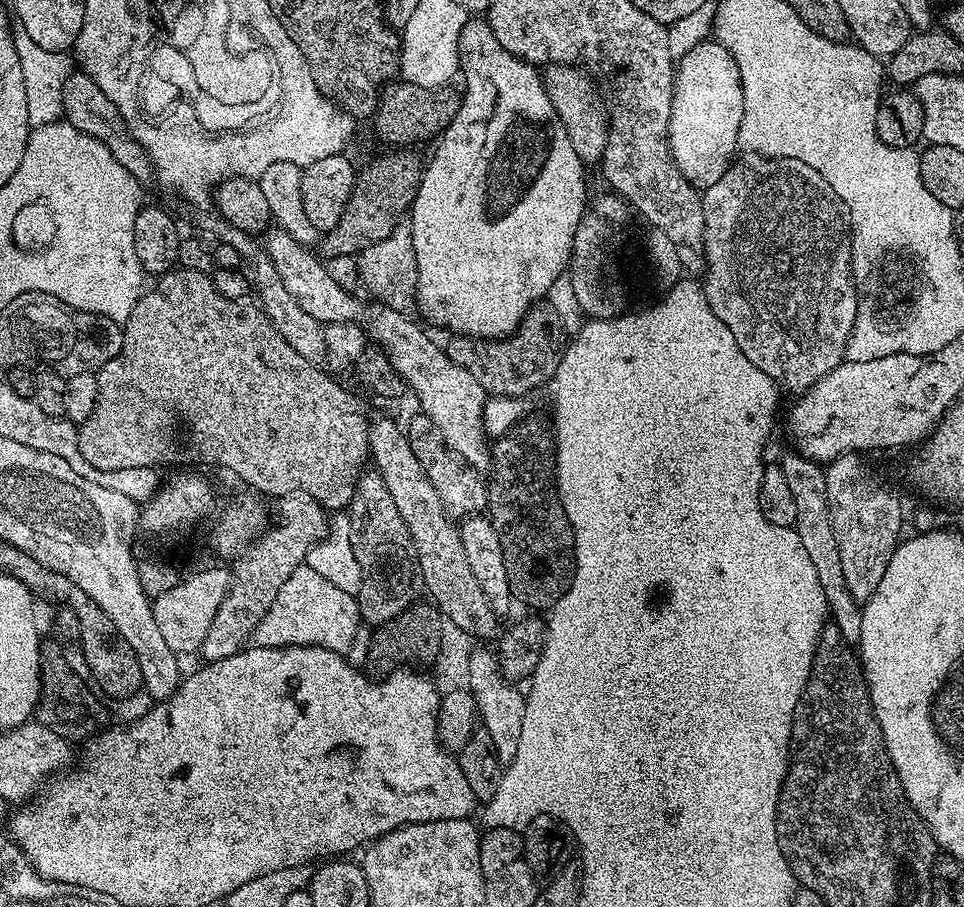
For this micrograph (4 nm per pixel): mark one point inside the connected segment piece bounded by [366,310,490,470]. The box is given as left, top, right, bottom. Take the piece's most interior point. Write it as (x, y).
(450, 396)

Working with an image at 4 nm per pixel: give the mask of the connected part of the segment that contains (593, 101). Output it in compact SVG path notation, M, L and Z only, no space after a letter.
M553 62L543 65L542 68L550 102L554 102L554 110L558 118L562 118L562 126L566 126L566 134L570 134L570 142L574 144L581 163L591 166L599 165L604 159L608 141L608 113L602 100L595 96L596 88L587 74L589 75L583 67L574 64Z

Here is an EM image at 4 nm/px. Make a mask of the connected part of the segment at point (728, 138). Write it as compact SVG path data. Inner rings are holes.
M709 38L694 46L690 54L679 57L674 72L668 141L678 170L696 189L714 186L726 174L738 152L743 117L742 78L727 50Z

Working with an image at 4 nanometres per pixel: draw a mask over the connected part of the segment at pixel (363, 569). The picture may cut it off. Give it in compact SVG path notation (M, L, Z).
M368 470L361 475L346 511L350 518L350 546L354 546L354 558L358 558L360 567L360 588L354 593L360 607L360 618L365 625L379 626L390 622L390 618L402 614L402 610L421 599L424 579L418 554L410 530L406 530L406 522L402 522L402 514L398 514L398 506L394 506L394 498L390 498L390 490L386 490L386 482L379 472Z

